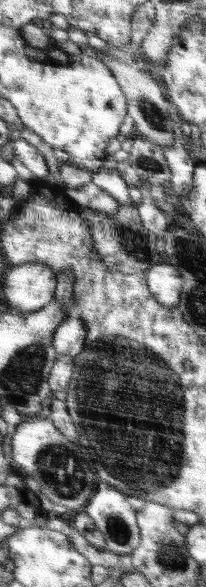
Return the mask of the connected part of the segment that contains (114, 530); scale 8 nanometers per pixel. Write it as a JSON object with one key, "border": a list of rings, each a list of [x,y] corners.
{"border":[[[105,481],[99,482],[93,496],[83,507],[83,511],[95,522],[95,527],[105,539],[105,550],[119,556],[130,556],[139,547],[140,530],[137,524],[137,511],[125,499],[126,496]]]}

